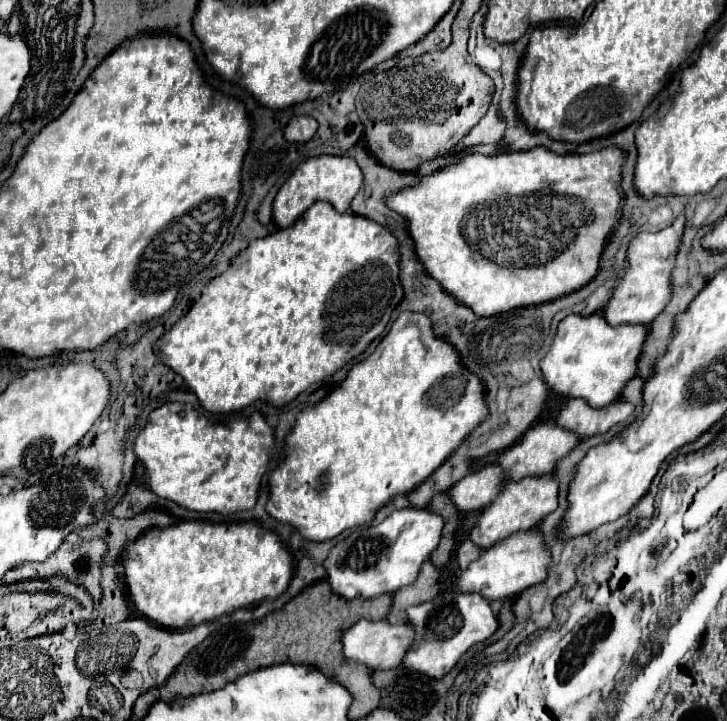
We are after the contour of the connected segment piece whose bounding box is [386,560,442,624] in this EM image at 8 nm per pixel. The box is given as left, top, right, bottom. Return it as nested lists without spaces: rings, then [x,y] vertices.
[[[428,560],[422,564],[422,570],[418,574],[418,578],[414,580],[414,584],[404,586],[402,590],[396,590],[392,596],[392,608],[390,614],[386,616],[386,620],[390,624],[404,624],[406,622],[406,610],[410,606],[428,602],[436,596],[442,594],[442,584],[440,584],[440,570],[434,568]]]

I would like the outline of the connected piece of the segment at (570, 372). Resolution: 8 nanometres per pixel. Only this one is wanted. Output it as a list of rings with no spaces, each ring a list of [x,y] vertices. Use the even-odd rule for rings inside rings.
[[[600,312],[592,316],[566,316],[556,330],[550,350],[540,360],[544,384],[558,394],[582,398],[588,406],[608,406],[614,402],[626,382],[634,378],[638,356],[648,328],[642,324],[610,326]]]

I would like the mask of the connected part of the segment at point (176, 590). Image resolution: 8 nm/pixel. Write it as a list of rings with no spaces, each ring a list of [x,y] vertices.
[[[178,522],[166,528],[150,528],[134,542],[126,542],[120,562],[124,566],[124,584],[128,600],[138,614],[166,628],[192,628],[202,622],[220,618],[238,608],[280,596],[292,580],[292,556],[280,544],[272,530],[256,522],[210,524],[210,522]]]

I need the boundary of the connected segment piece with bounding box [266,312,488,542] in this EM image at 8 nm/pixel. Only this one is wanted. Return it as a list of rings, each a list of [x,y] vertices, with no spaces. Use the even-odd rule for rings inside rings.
[[[402,312],[396,322],[392,324],[390,332],[380,340],[380,344],[376,346],[376,350],[362,362],[358,362],[346,376],[346,380],[334,388],[324,400],[320,400],[318,404],[304,408],[298,418],[294,428],[288,432],[288,436],[284,438],[284,450],[282,450],[282,458],[278,462],[278,466],[274,468],[274,472],[270,474],[270,498],[266,502],[266,510],[268,514],[278,520],[280,524],[290,524],[296,530],[302,532],[304,538],[312,540],[312,542],[324,542],[324,540],[332,540],[336,538],[340,532],[348,530],[348,528],[356,528],[362,524],[368,524],[374,520],[374,514],[378,508],[386,506],[394,496],[400,494],[408,494],[410,490],[414,490],[418,484],[422,484],[458,446],[460,442],[484,420],[484,416],[488,414],[488,408],[484,404],[484,388],[482,382],[464,366],[460,366],[460,358],[458,352],[454,350],[454,346],[448,346],[448,342],[444,342],[442,338],[434,338],[432,326],[430,326],[430,318],[426,318],[426,314],[418,314],[418,312]]]

